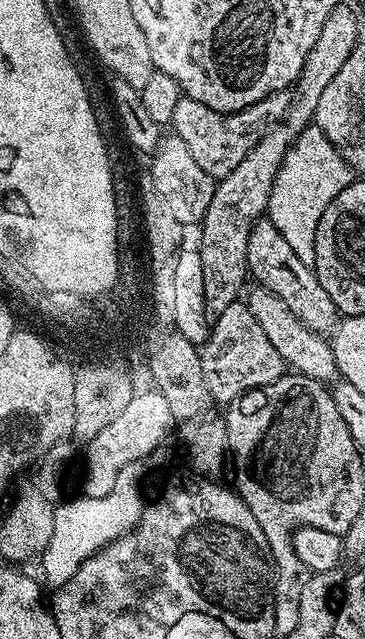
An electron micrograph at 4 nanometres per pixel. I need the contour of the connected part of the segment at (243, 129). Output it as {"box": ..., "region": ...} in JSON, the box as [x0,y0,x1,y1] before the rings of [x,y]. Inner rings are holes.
{"box":[170,91,289,179],"region":[[[281,91],[271,93],[258,103],[239,109],[237,113],[219,113],[206,107],[206,103],[198,103],[194,99],[181,96],[174,109],[170,129],[178,139],[186,143],[187,150],[198,166],[202,167],[202,171],[219,179],[230,175],[230,171],[234,171],[234,167],[238,167],[238,163],[242,163],[242,159],[250,155],[250,151],[264,138],[265,133],[284,120],[288,114],[289,100],[289,94]]]}

